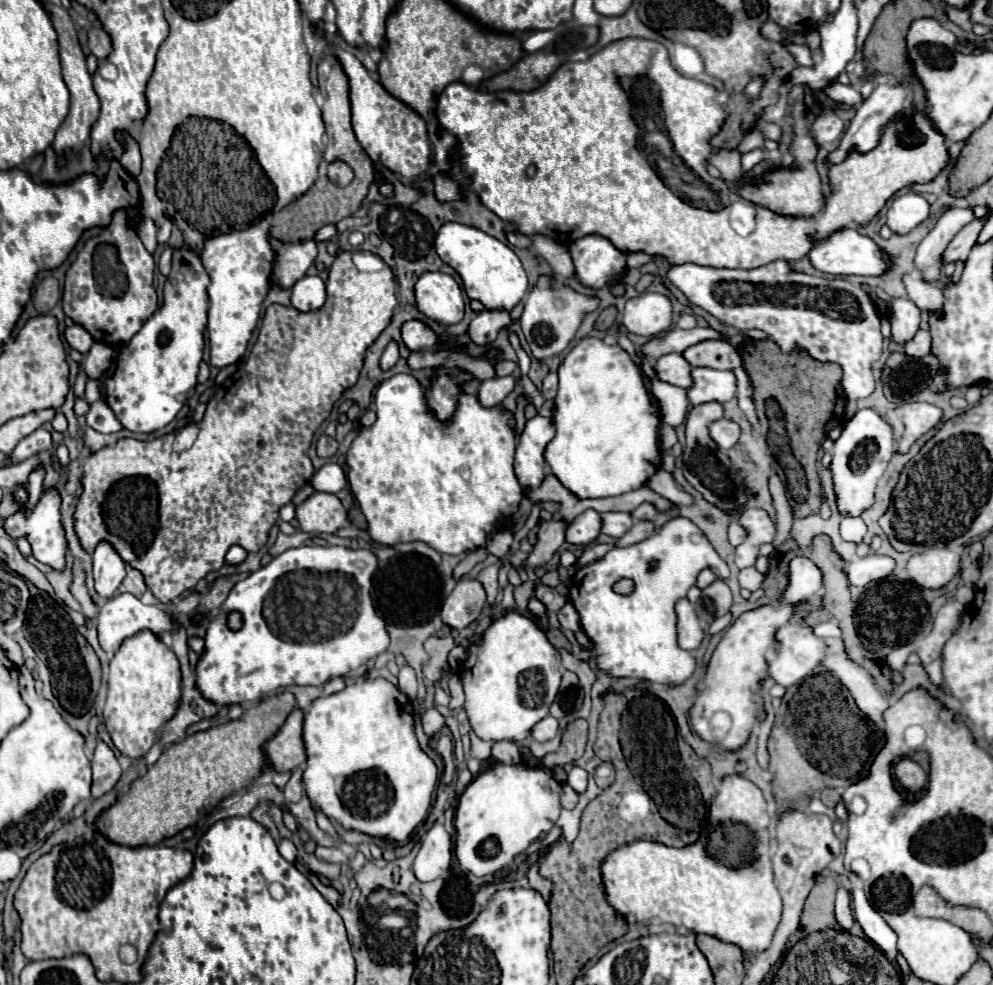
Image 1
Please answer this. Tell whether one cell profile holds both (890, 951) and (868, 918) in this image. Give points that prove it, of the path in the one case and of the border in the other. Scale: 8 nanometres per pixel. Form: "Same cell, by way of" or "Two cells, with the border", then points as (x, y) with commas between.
Same cell, by way of (880, 932)

